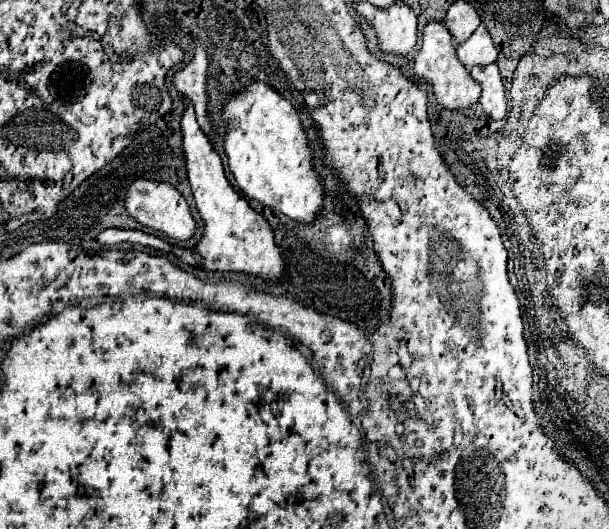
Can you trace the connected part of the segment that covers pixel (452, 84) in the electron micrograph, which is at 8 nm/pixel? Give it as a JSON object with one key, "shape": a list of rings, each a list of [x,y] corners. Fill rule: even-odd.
{"shape":[[[429,21],[423,29],[423,43],[421,49],[415,57],[415,75],[431,81],[437,103],[447,107],[447,109],[467,109],[469,105],[479,101],[481,95],[481,85],[471,77],[467,67],[457,59],[453,37],[449,29],[441,21]]]}

